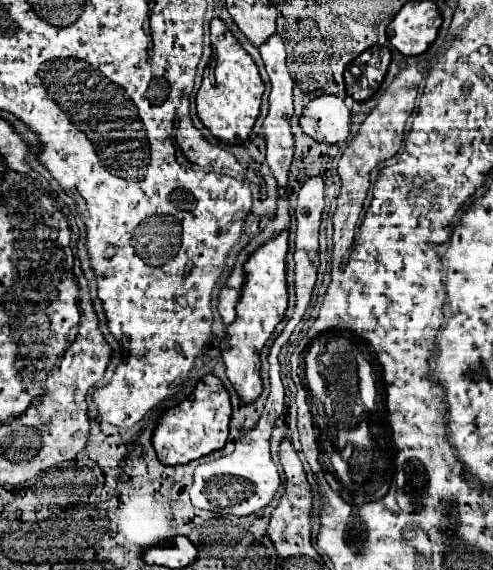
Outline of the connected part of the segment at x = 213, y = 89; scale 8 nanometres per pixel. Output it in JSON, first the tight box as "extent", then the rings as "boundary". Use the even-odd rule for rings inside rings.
{"extent":[196,19,264,145],"boundary":[[[212,19],[212,63],[204,71],[202,87],[196,95],[198,117],[210,133],[228,145],[242,145],[256,123],[260,113],[260,99],[264,93],[264,83],[260,79],[258,67],[252,57],[240,47],[236,37],[228,31],[222,19]]]}

